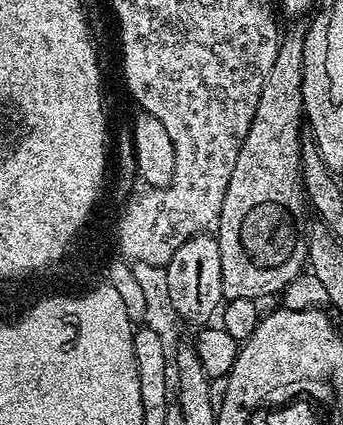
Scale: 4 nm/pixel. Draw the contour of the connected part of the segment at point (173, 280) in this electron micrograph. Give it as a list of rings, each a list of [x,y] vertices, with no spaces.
[[[212,234],[196,235],[179,249],[171,257],[171,261],[166,263],[164,271],[167,277],[167,286],[170,290],[171,302],[175,307],[177,317],[186,324],[197,323],[205,325],[209,319],[218,314],[223,303],[221,294],[221,262],[219,261],[219,245]]]

